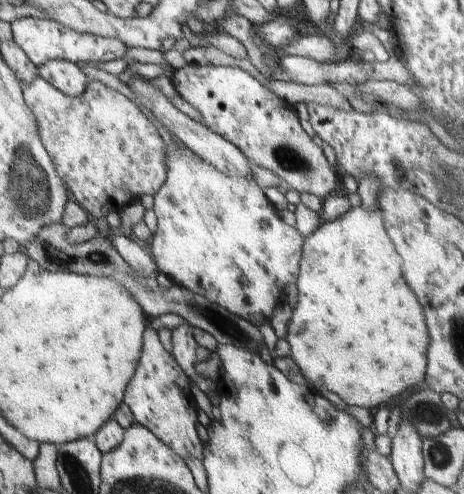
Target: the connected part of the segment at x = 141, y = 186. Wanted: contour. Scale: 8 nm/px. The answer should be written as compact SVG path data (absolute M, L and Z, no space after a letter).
M41 76L23 87L58 175L91 218L103 221L109 212L119 213L123 207L139 201L143 194L155 196L167 182L161 131L121 92L103 82L91 81L80 97L72 97Z

